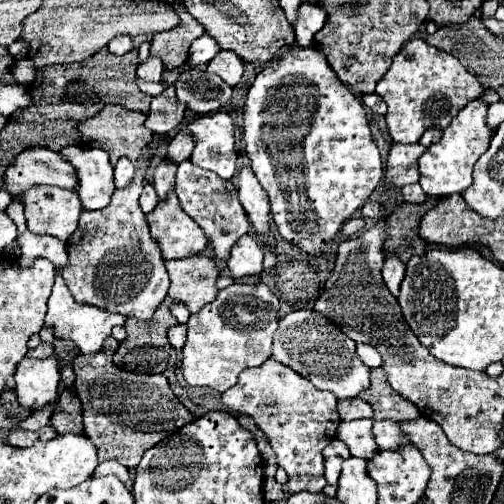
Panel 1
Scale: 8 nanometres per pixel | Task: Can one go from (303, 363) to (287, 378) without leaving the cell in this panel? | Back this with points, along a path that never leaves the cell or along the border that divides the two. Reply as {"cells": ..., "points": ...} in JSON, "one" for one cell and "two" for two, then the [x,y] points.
{"cells":"two","points":[[271,357],[289,366],[300,376],[310,380],[318,390],[333,392],[336,398],[339,399]]}

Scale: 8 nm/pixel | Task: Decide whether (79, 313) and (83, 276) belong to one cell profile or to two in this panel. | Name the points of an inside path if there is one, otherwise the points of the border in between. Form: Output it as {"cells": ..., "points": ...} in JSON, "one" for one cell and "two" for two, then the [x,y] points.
{"cells":"two","points":[[58,274],[64,279],[68,290],[76,299],[76,302],[97,306],[102,310],[118,313],[128,318]]}

